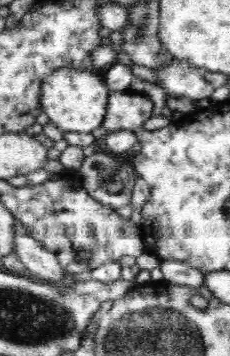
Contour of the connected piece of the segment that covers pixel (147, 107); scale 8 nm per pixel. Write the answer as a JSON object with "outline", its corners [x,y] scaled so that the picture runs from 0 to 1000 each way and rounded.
{"outline":[[[478,258],[443,351],[465,379],[530,365],[583,374],[622,362],[626,346],[661,326],[665,301],[670,289],[639,267]]]}

